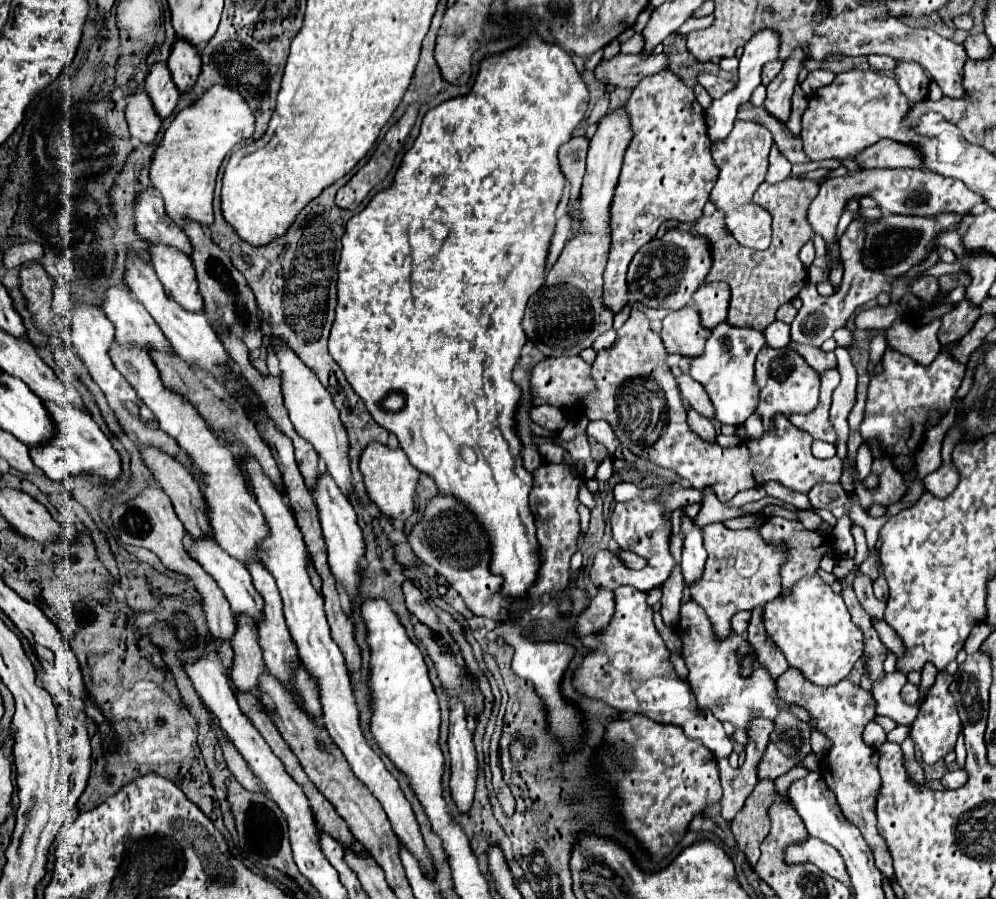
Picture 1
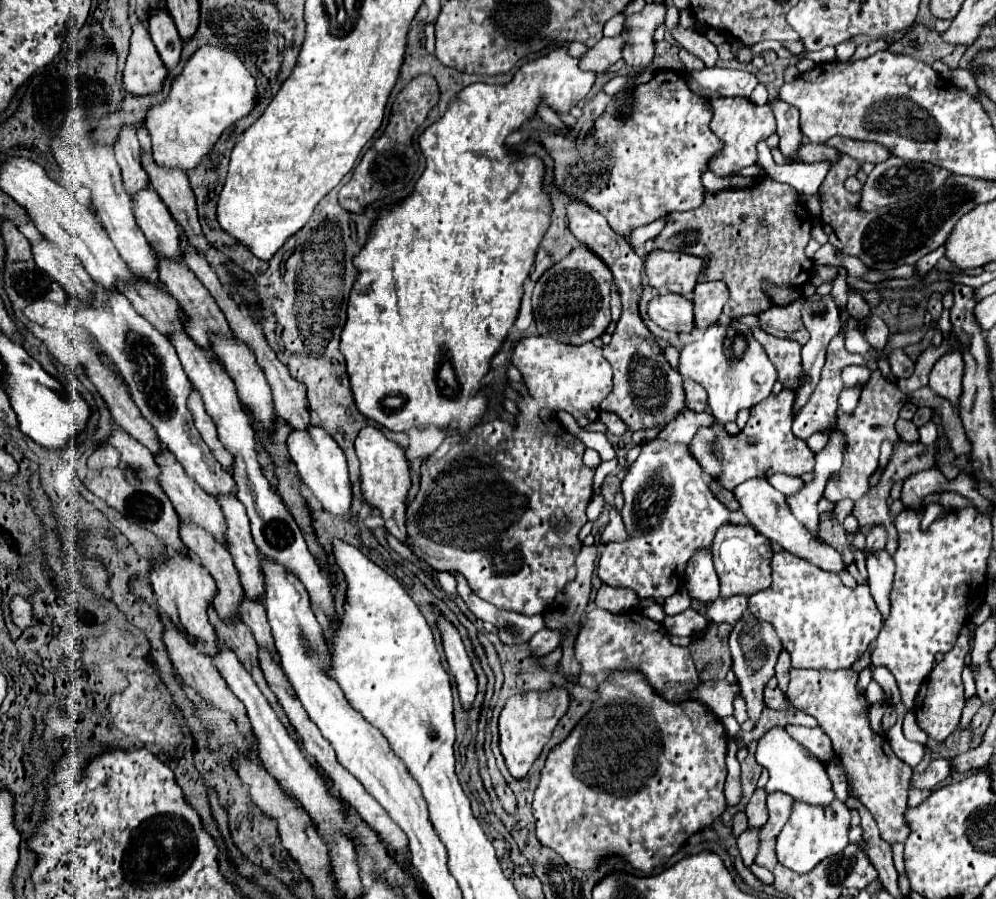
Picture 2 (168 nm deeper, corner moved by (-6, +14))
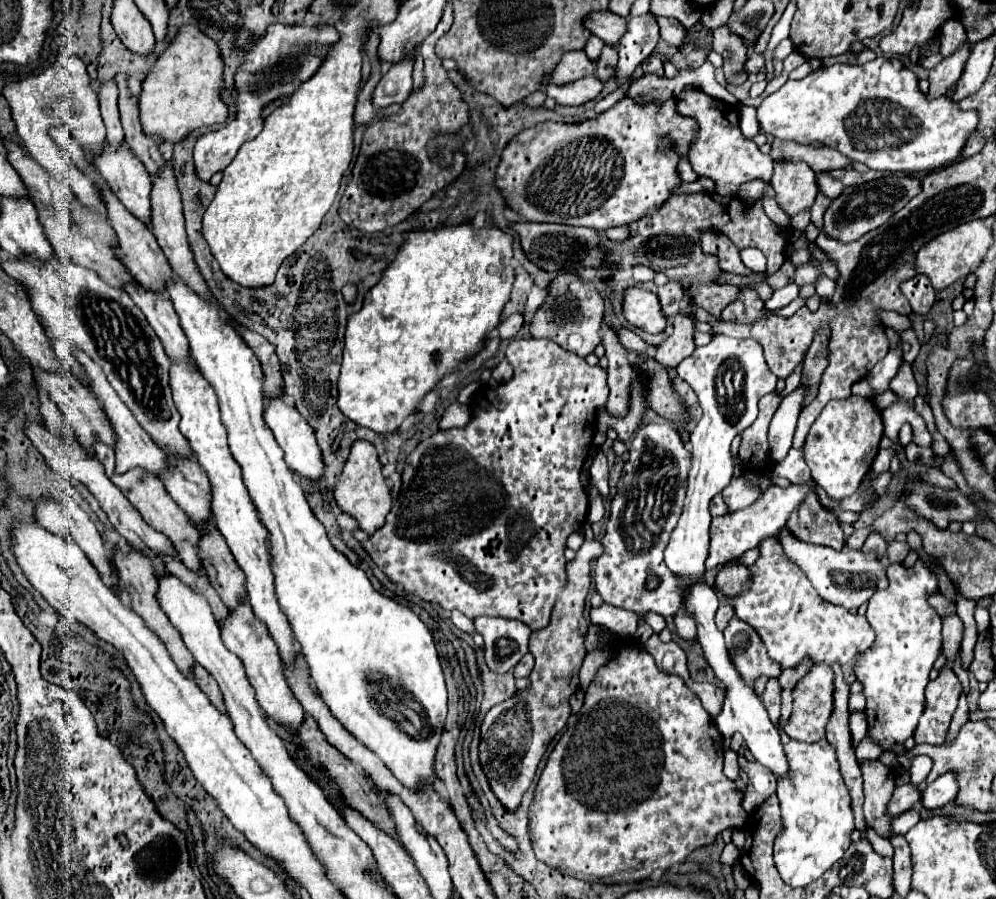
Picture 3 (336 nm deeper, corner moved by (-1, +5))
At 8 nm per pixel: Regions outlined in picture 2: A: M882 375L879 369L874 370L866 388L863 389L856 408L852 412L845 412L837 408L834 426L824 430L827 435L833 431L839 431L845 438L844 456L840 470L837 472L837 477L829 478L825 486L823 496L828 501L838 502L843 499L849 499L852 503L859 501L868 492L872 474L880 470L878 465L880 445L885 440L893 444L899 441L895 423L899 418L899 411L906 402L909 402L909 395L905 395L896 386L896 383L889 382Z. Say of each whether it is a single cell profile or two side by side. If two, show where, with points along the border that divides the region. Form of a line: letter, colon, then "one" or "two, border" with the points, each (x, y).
A: one

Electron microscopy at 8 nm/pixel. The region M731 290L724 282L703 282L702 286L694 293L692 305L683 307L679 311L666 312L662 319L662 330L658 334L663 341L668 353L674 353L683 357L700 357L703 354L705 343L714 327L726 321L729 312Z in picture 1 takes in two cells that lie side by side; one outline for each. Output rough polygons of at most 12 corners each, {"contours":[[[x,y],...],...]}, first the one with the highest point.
{"contours":[[[703,282],[692,305],[702,326],[726,321],[731,290],[724,282]],[[694,305],[666,312],[658,334],[668,353],[700,357],[712,330]]]}

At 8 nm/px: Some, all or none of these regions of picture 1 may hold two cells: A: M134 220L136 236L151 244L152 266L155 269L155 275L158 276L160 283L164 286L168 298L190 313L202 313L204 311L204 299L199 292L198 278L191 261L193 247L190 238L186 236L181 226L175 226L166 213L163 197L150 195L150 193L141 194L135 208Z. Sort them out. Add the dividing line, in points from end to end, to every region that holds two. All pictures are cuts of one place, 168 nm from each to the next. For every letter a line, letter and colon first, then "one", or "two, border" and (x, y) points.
A: two, border (151, 245), (171, 246), (190, 257)

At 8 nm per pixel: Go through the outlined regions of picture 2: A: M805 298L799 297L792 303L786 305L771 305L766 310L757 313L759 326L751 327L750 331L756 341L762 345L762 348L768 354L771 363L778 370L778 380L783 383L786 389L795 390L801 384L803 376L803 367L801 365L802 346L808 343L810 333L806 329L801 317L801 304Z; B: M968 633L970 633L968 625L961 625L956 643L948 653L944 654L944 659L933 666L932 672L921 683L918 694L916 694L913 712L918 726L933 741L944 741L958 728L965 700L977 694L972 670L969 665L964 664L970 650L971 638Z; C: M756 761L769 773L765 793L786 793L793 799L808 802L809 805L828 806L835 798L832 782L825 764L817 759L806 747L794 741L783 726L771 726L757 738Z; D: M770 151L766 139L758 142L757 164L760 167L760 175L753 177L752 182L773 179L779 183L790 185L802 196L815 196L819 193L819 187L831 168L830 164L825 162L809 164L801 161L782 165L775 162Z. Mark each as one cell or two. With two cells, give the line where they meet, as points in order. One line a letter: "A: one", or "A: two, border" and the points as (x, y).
A: two, border (758, 326), (773, 336), (795, 340), (801, 346)
B: two, border (965, 665), (961, 671), (961, 678), (966, 698)
C: one
D: one

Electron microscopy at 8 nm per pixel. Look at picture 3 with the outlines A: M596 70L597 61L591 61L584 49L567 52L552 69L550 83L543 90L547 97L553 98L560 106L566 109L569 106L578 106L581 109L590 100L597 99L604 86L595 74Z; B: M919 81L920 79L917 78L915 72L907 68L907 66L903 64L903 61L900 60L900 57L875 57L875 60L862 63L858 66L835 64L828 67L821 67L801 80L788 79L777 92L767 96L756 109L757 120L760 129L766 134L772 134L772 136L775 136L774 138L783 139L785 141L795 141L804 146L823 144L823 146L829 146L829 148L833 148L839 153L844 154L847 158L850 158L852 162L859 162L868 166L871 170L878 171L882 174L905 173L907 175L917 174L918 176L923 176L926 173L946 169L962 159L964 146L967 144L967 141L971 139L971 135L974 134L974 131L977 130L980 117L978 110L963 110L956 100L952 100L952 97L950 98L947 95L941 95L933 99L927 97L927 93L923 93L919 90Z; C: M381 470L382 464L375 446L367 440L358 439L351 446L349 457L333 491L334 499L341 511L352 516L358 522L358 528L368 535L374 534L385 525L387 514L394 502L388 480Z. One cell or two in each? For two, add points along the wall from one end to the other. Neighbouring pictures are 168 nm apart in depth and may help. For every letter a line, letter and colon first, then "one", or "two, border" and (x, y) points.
A: two, border (595, 75), (586, 75), (562, 84), (550, 83)
B: one
C: one

